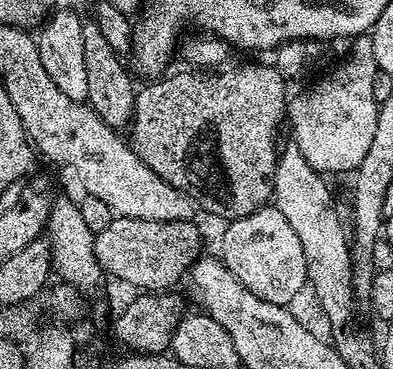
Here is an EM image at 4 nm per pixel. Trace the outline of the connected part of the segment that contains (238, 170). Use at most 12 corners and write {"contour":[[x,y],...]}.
{"contour":[[184,69],[136,92],[134,153],[221,221],[272,200],[287,79]]}

